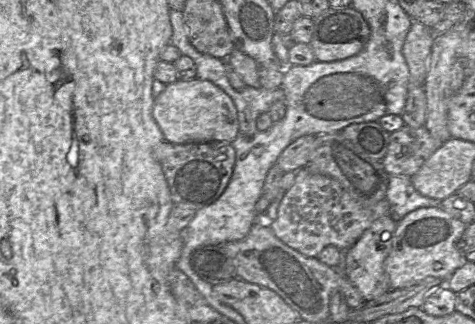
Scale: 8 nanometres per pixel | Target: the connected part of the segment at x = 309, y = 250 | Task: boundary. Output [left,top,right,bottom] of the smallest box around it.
[267,168,391,258]

